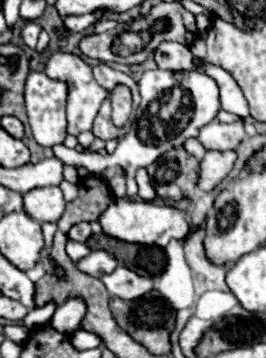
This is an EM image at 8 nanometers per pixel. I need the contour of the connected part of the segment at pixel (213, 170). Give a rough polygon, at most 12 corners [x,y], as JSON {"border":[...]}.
{"border":[[206,151],[200,191],[212,191],[234,167],[234,151]]}

